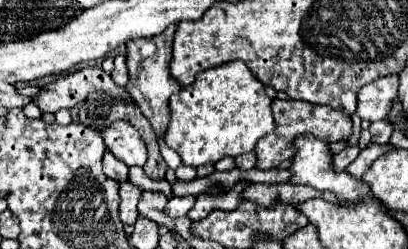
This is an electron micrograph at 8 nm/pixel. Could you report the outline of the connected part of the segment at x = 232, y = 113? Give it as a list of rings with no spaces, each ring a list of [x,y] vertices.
[[[230,61],[214,69],[206,69],[196,75],[196,83],[180,89],[180,93],[170,97],[172,121],[164,137],[166,145],[182,157],[184,165],[194,165],[194,167],[216,163],[224,157],[236,157],[254,151],[256,141],[274,129],[274,117],[270,105],[272,105],[272,97],[266,95],[264,85],[258,79],[254,79],[254,75],[248,71],[244,61]]]

